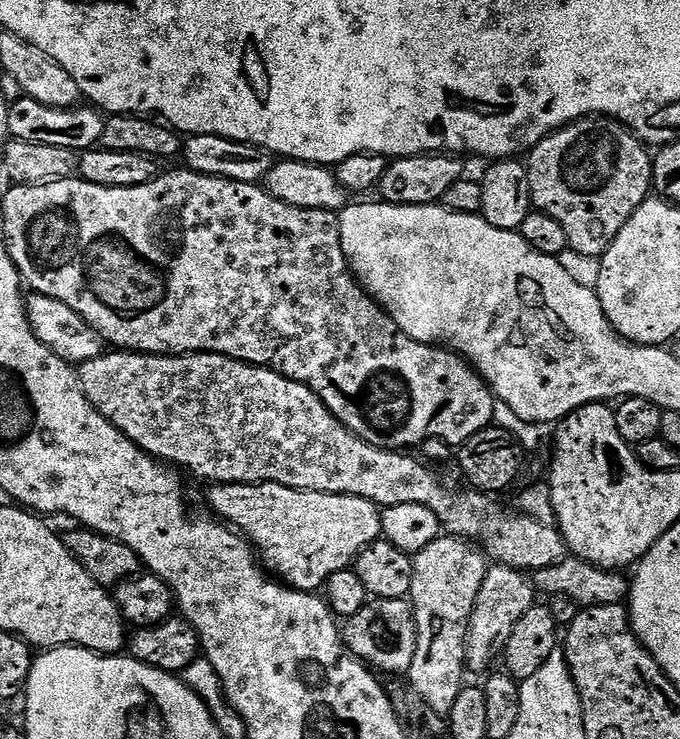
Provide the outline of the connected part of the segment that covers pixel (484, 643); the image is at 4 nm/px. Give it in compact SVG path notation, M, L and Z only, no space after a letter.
M501 562L489 567L486 578L480 584L478 598L474 602L474 610L468 623L466 664L469 669L490 667L492 659L495 656L497 659L503 653L515 624L537 603L537 589L533 581L526 577L528 576L519 568L511 568Z

